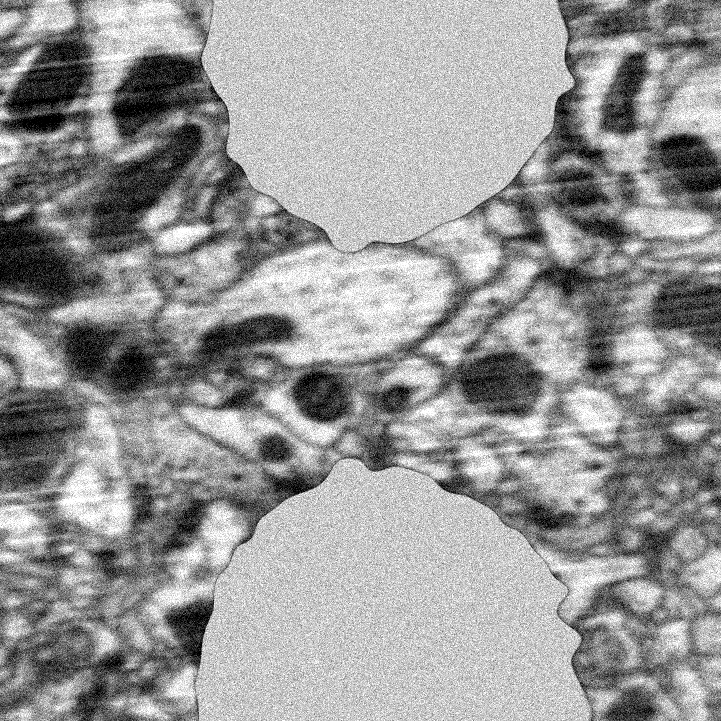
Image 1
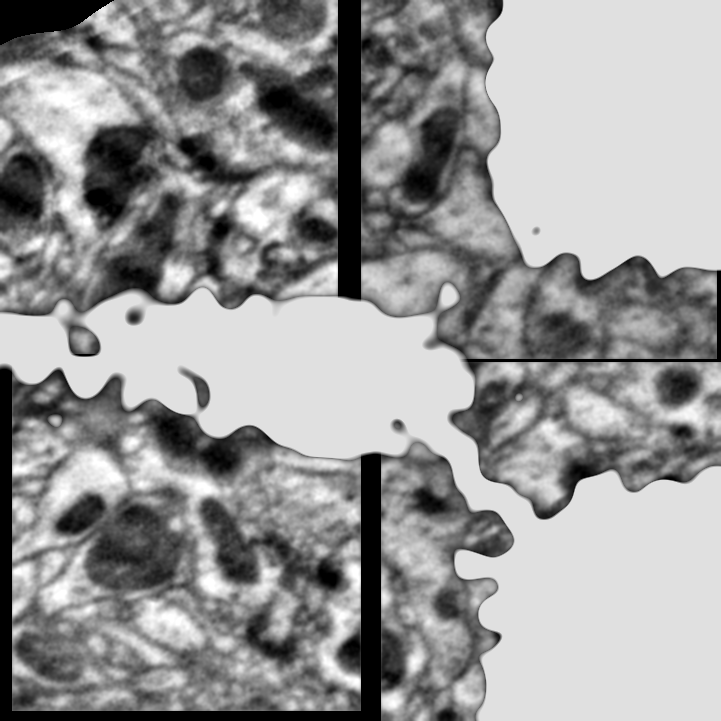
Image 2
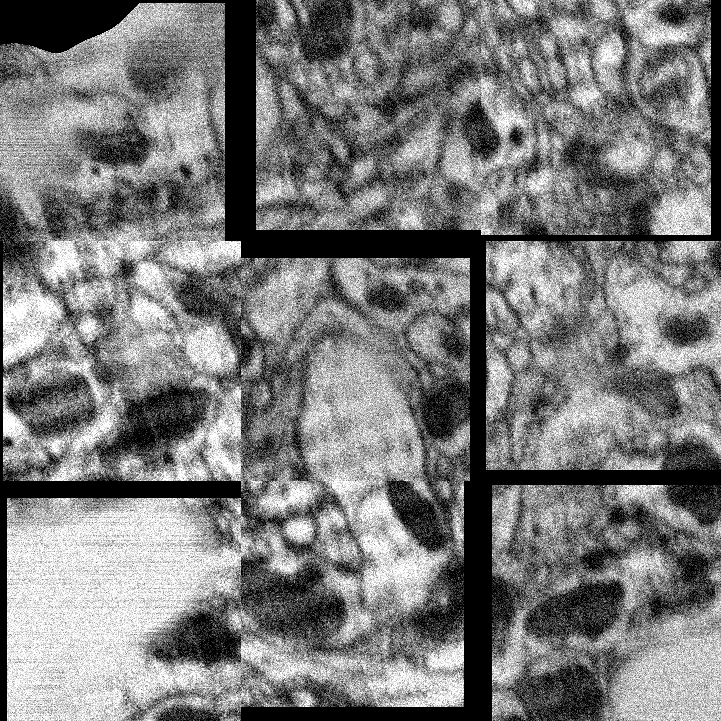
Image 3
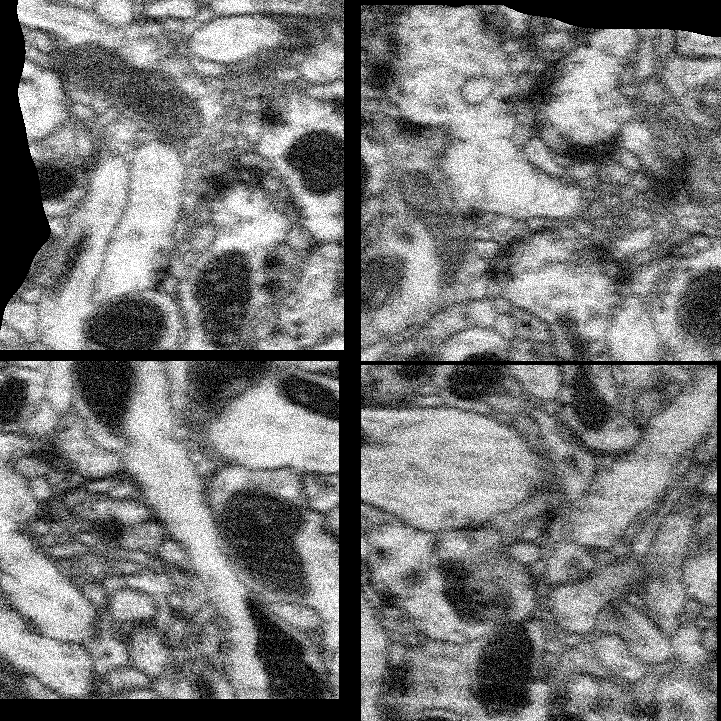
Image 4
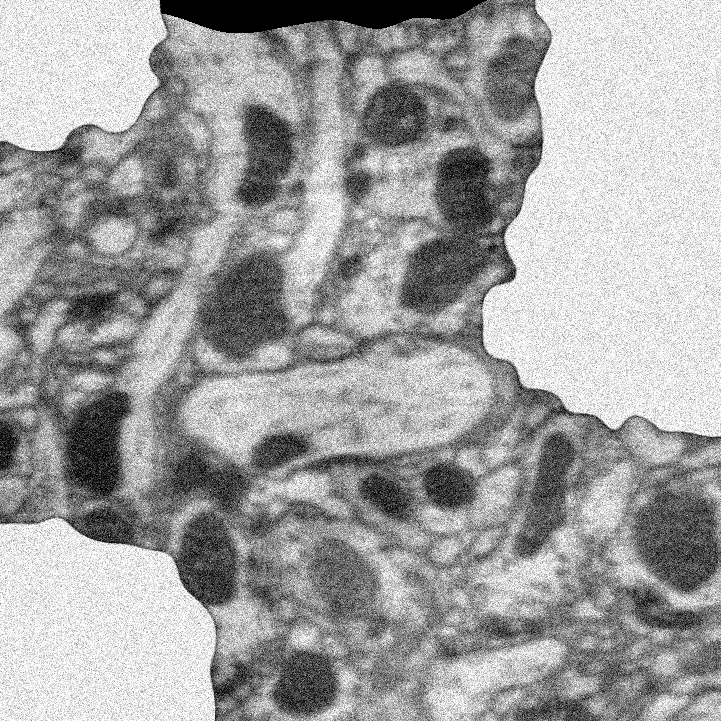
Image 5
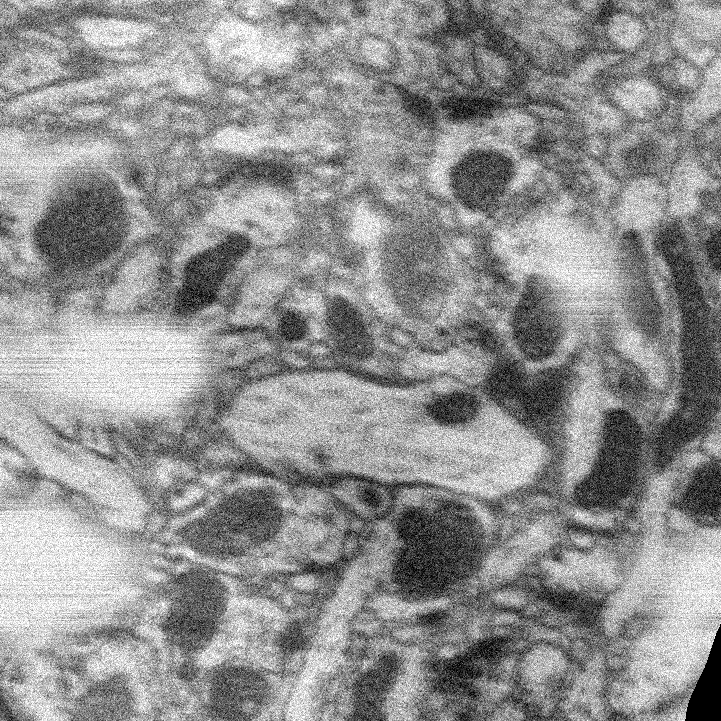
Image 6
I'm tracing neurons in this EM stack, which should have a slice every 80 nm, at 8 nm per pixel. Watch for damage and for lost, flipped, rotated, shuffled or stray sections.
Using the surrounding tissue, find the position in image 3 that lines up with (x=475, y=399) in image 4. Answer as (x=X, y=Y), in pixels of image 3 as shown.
(x=424, y=411)

